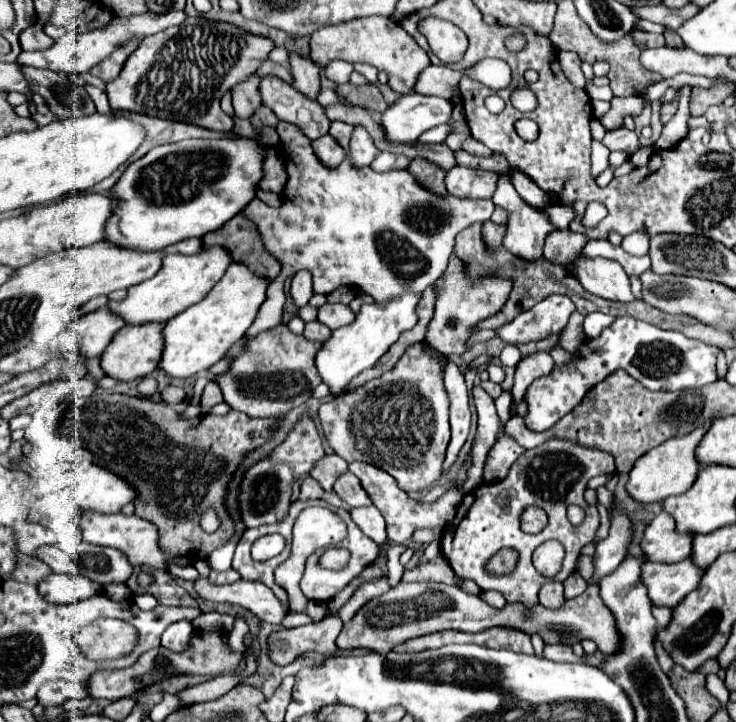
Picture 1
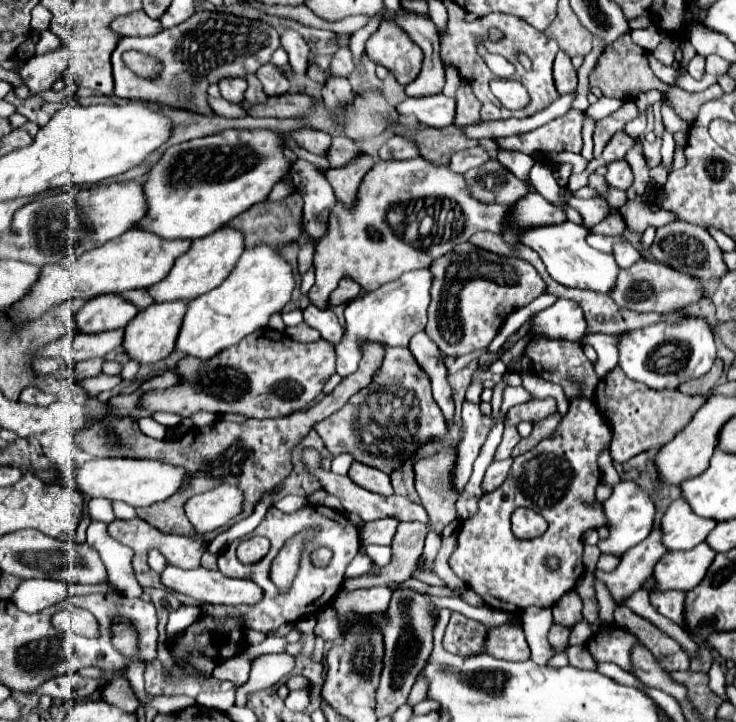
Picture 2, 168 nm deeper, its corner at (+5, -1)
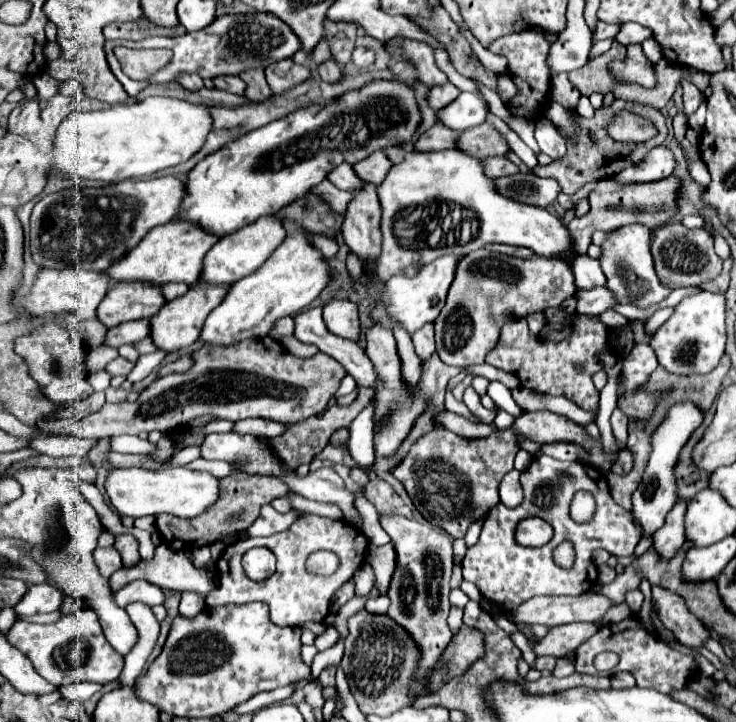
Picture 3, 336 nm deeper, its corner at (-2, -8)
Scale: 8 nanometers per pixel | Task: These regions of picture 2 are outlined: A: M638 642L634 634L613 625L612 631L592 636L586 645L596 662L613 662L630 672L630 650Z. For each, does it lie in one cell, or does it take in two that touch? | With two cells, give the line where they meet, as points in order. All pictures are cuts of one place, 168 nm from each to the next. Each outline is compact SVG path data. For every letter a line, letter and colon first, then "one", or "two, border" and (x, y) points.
A: one

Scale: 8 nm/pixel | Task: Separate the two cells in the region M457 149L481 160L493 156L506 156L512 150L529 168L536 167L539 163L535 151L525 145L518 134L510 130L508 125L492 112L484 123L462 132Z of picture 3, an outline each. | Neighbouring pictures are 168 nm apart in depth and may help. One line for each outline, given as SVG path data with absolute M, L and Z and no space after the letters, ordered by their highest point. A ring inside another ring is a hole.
M492 112L487 116L487 120L495 125L495 128L498 128L502 134L508 140L508 146L520 159L527 165L529 168L536 167L539 163L536 159L535 151L532 151L530 147L523 143L522 139L518 137L518 134L514 133L514 131L508 128L508 125L504 124L504 121L498 119L498 117L494 116Z
M488 120L463 131L457 149L481 160L493 156L506 156L511 150L504 134Z

